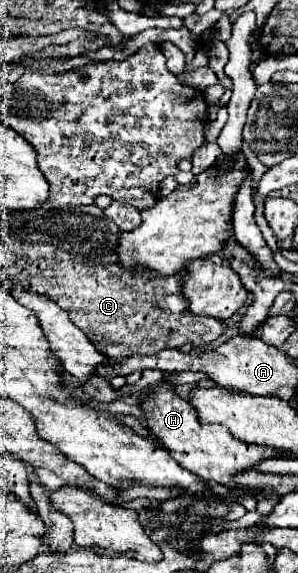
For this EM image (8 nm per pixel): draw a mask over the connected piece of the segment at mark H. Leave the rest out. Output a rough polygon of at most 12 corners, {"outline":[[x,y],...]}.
{"outline":[[160,385],[142,405],[150,431],[204,481],[234,475],[274,459]]}

